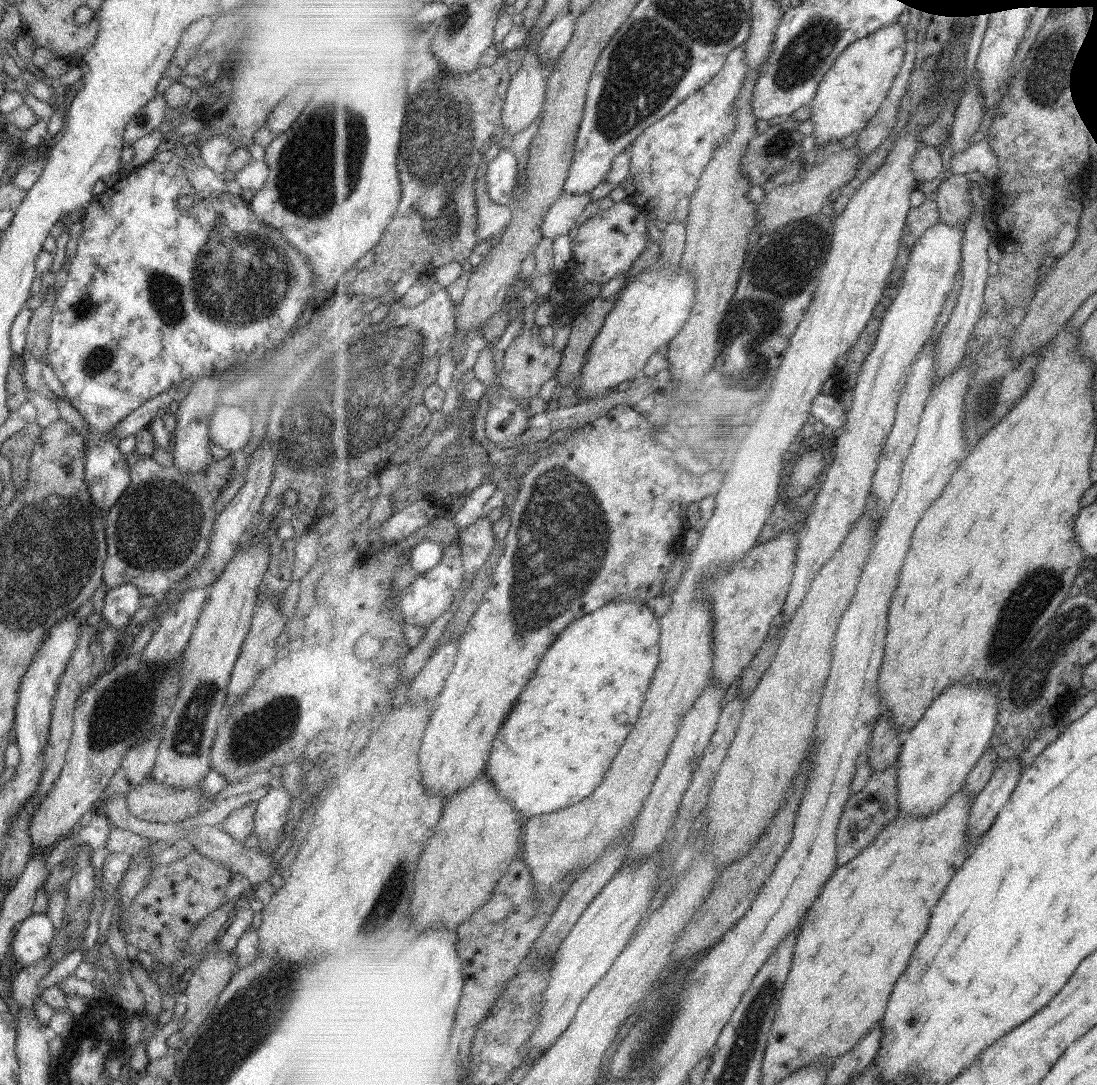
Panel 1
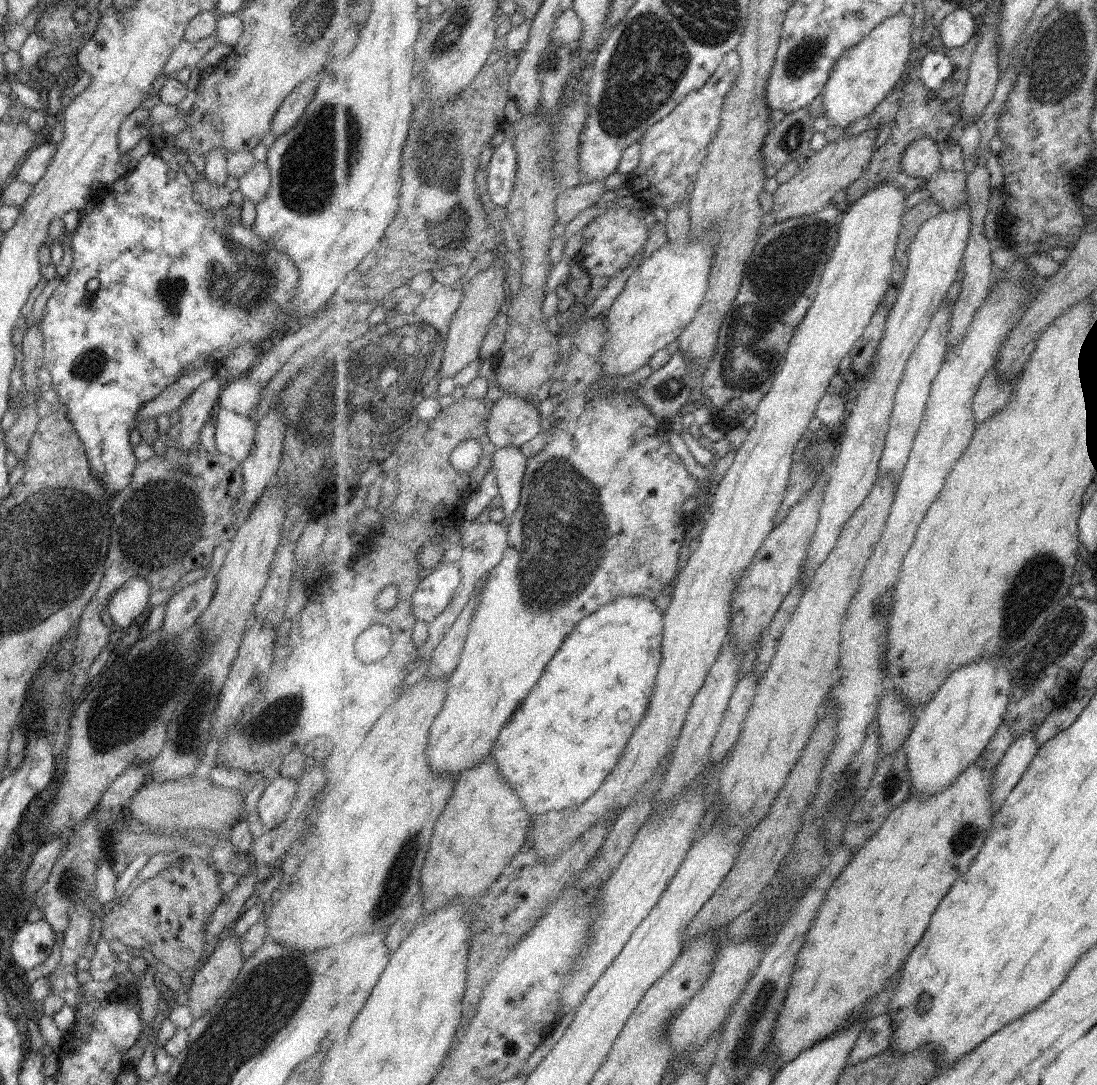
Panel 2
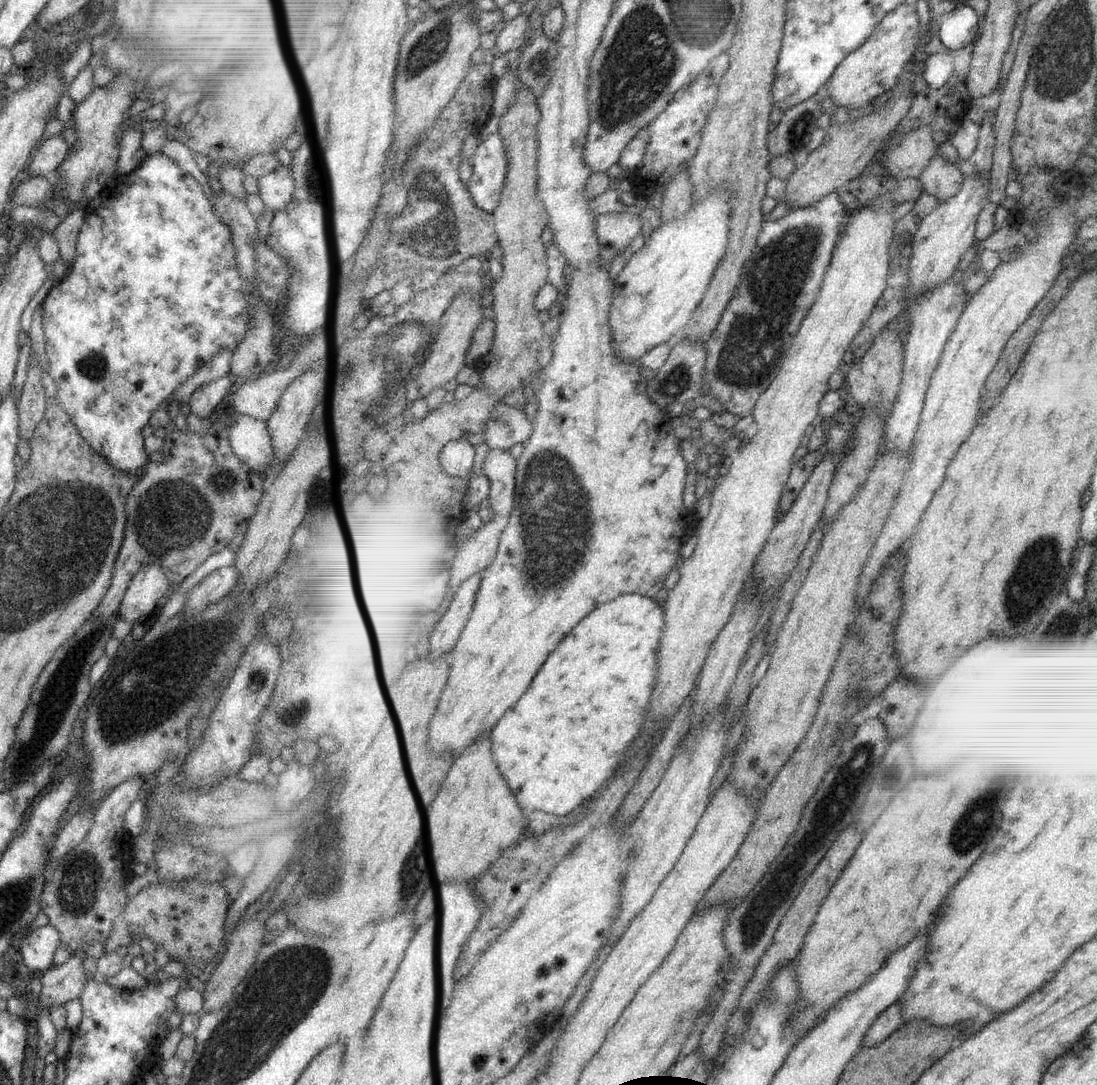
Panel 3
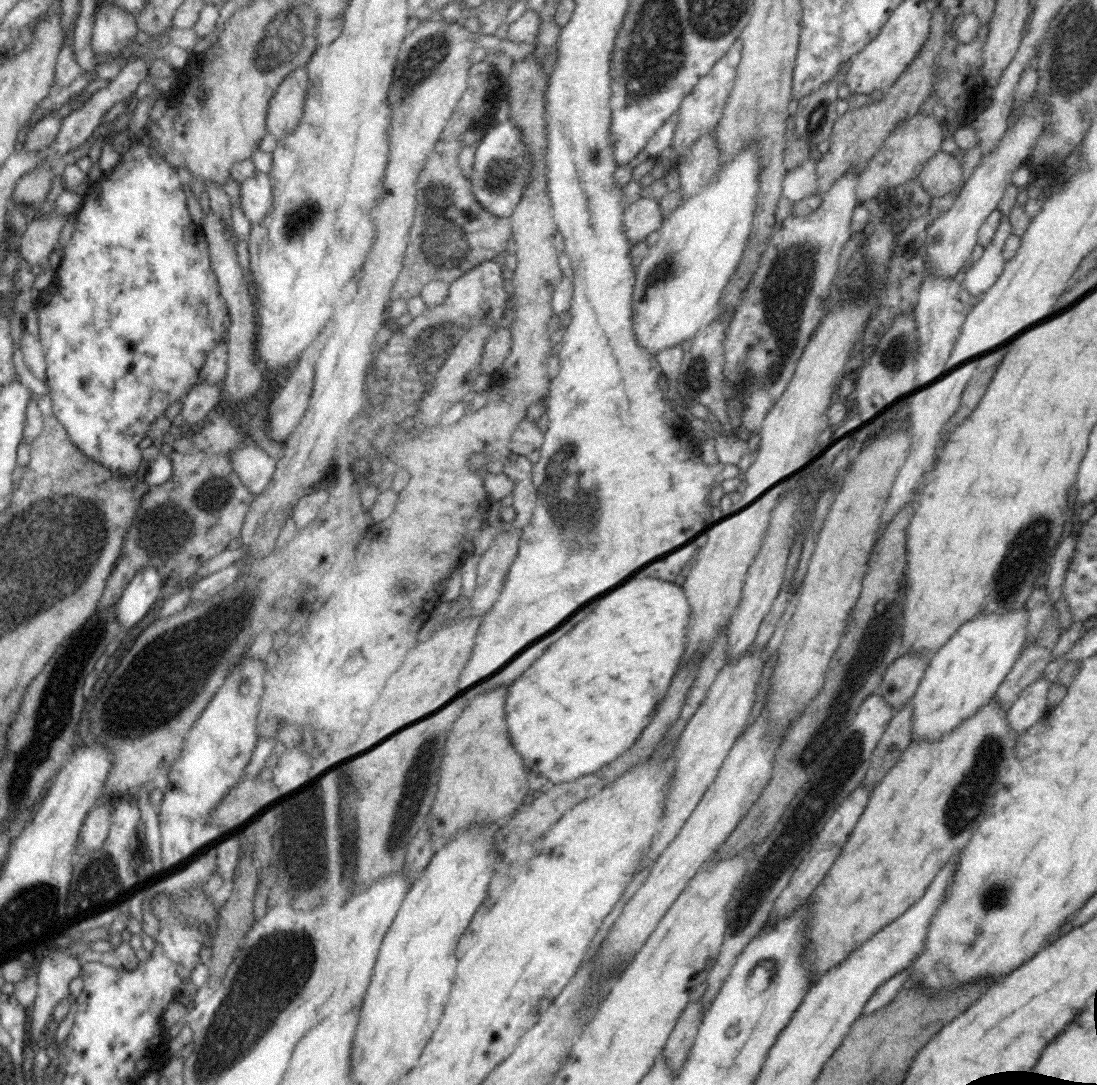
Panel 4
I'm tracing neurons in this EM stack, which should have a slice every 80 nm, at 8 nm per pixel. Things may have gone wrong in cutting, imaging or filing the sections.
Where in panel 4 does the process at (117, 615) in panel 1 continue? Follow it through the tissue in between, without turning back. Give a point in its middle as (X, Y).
(135, 601)

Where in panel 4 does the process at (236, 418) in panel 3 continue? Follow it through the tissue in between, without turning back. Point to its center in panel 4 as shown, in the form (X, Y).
(255, 470)

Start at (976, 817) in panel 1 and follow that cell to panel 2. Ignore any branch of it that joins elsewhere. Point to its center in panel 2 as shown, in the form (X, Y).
(1008, 775)

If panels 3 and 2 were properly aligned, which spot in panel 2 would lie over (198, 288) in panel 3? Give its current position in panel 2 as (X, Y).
(188, 290)

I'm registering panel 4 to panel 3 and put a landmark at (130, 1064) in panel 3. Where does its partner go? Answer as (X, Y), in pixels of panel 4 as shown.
(133, 1049)

